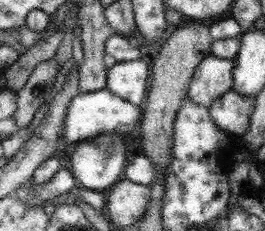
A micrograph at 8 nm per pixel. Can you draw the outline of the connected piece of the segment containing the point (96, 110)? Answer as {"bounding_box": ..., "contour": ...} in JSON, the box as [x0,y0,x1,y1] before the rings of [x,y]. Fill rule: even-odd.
{"bounding_box":[62,88,139,144],"contour":[[[106,88],[74,95],[67,106],[63,123],[64,137],[62,144],[78,143],[85,139],[93,139],[97,134],[115,133],[125,134],[132,131],[139,123],[138,106],[110,92]]]}

